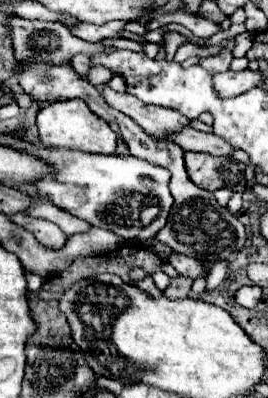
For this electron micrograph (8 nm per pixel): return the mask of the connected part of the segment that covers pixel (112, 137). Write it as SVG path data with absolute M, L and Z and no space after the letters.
M63 100L47 104L37 114L37 128L39 128L39 140L45 146L73 148L93 154L113 154L117 148L117 134L109 128L109 124L103 118L93 114L83 100Z

